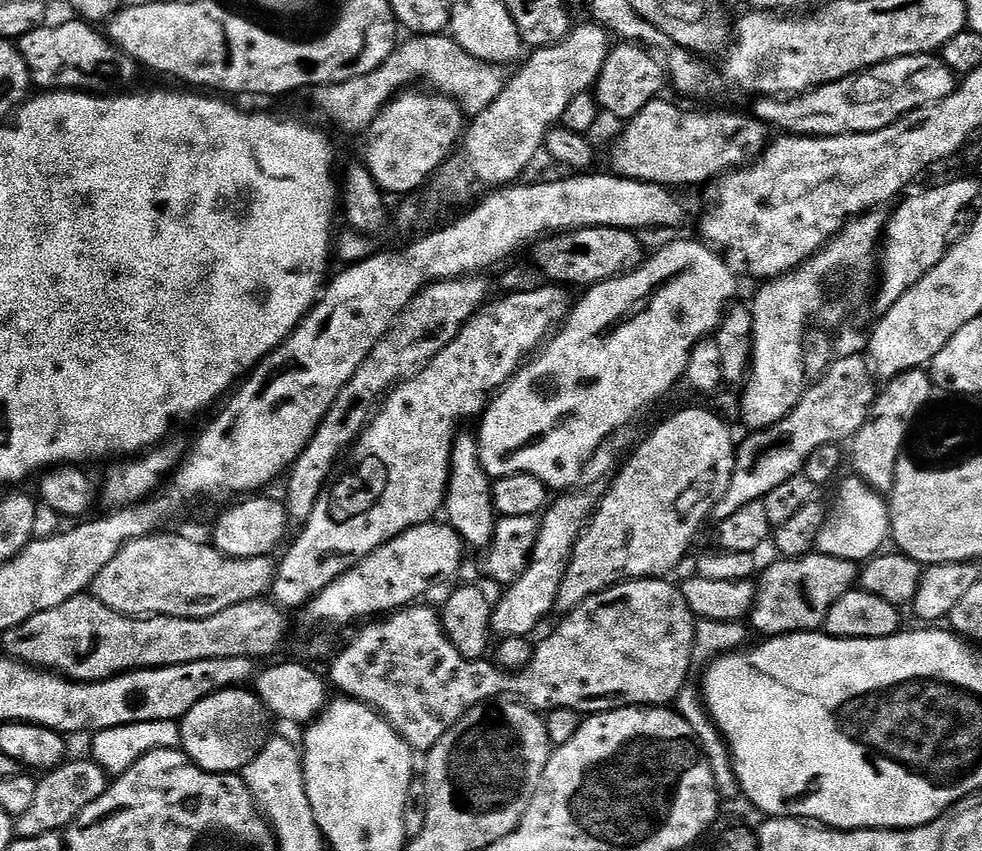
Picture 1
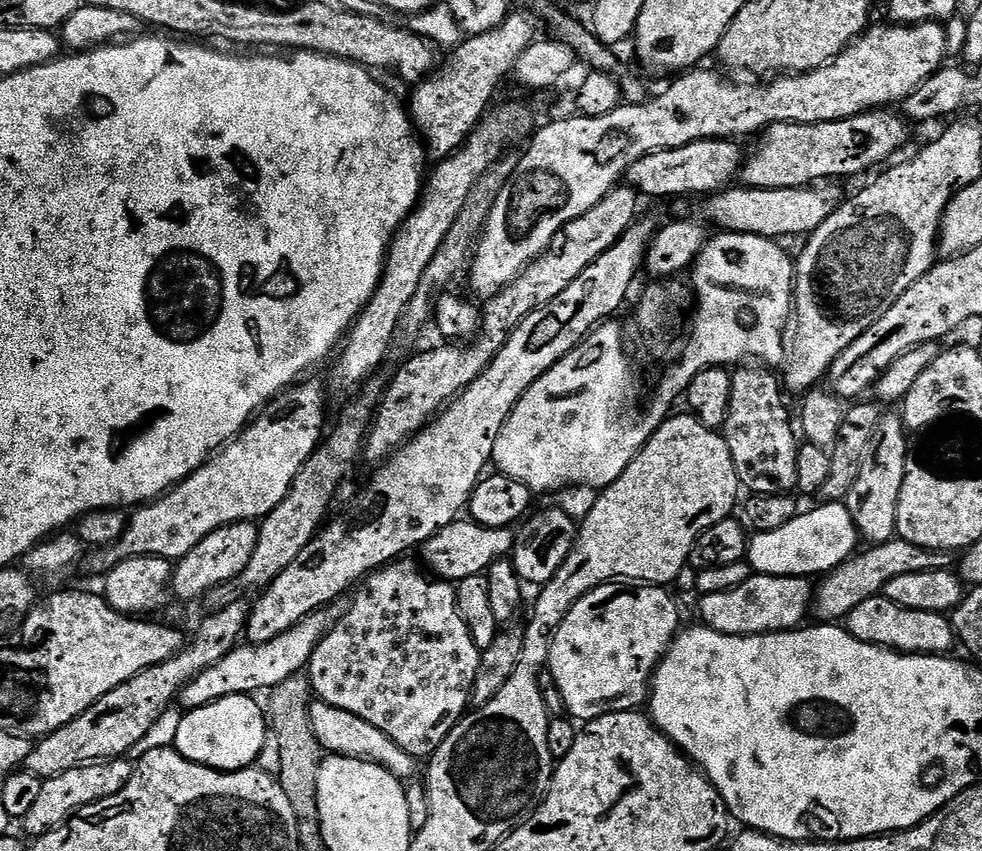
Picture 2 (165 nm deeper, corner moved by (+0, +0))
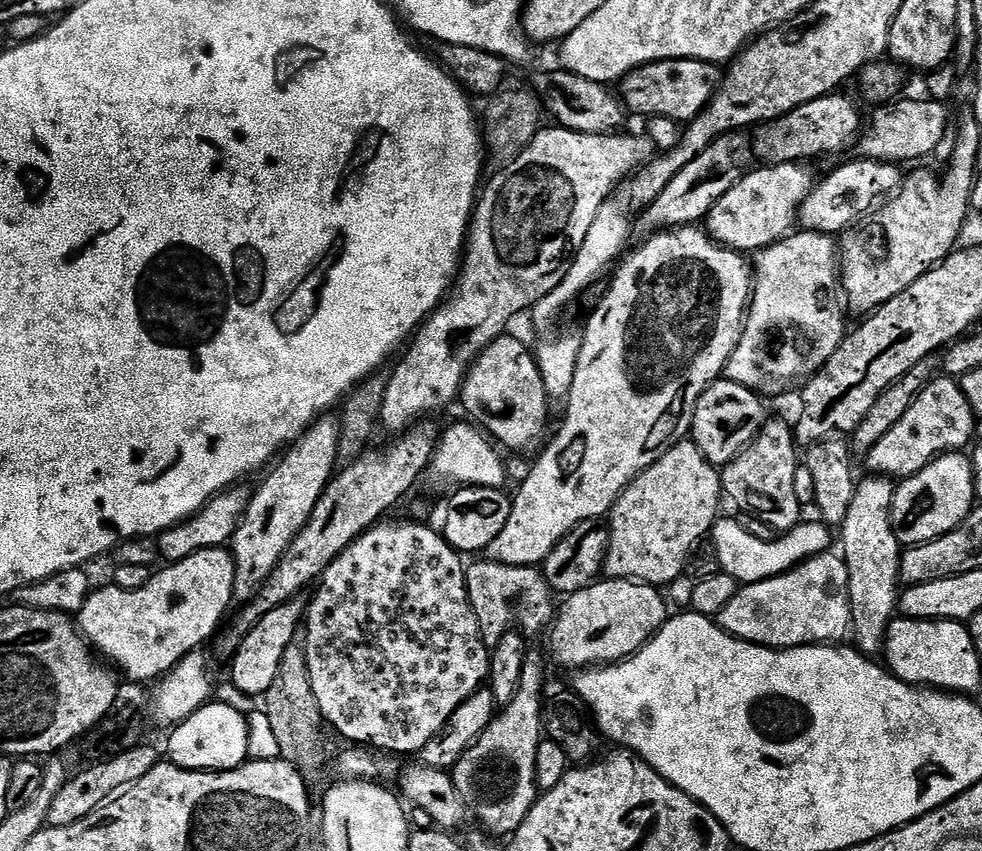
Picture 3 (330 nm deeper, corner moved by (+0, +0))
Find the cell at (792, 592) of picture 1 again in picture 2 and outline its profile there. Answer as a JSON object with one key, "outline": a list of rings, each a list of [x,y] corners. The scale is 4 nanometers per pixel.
{"outline":[[[899,538],[887,540],[884,544],[877,544],[857,551],[846,562],[827,573],[814,588],[814,616],[820,622],[840,622],[854,610],[854,606],[866,602],[866,598],[881,595],[886,582],[901,577],[902,574],[922,574],[926,570],[935,568],[951,569],[954,556],[951,552],[932,552],[922,546],[914,546],[914,542],[906,542]]]}

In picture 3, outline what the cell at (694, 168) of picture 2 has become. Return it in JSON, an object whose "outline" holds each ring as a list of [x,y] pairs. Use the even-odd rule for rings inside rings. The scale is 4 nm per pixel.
{"outline":[[[841,94],[823,96],[814,102],[806,102],[785,116],[780,116],[767,124],[755,129],[756,137],[750,140],[750,148],[757,161],[765,165],[790,164],[793,162],[812,162],[815,156],[832,156],[843,148],[857,143],[862,132],[860,112],[852,100]],[[756,151],[756,152],[755,152]]]}

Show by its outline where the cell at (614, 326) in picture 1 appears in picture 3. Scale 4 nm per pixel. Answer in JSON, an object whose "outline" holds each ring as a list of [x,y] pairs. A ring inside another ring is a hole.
{"outline":[[[800,230],[768,248],[761,248],[754,256],[752,299],[744,332],[734,354],[730,354],[724,376],[765,397],[778,395],[787,384],[803,381],[809,373],[819,372],[828,363],[846,335],[844,312],[846,304],[838,283],[838,244],[831,235]],[[787,328],[797,328],[808,336],[812,343],[808,360],[800,356],[790,341],[780,340],[776,344],[776,335]]]}

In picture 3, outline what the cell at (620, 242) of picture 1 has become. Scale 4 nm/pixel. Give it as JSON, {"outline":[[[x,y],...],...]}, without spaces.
{"outline":[[[800,162],[756,166],[714,202],[706,217],[706,231],[717,244],[741,254],[755,254],[793,235],[800,208],[814,187],[811,167]]]}

